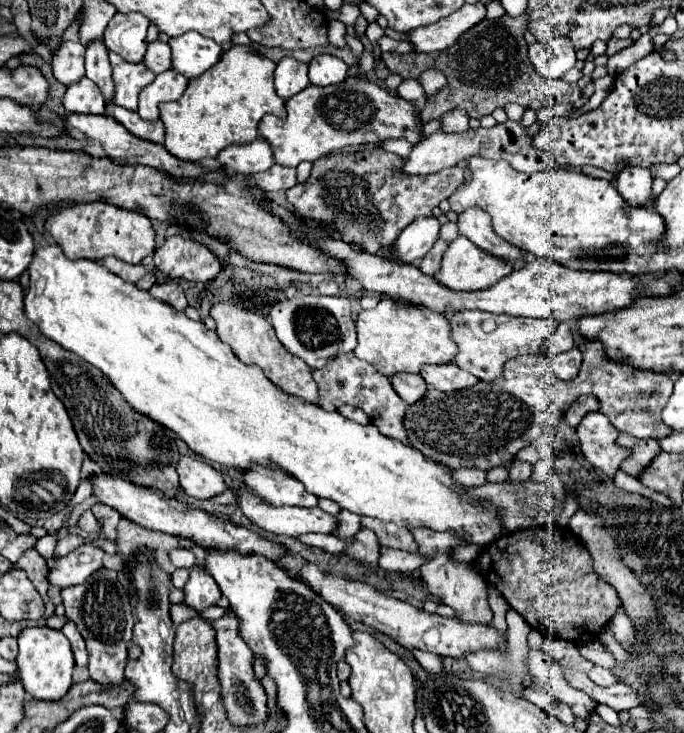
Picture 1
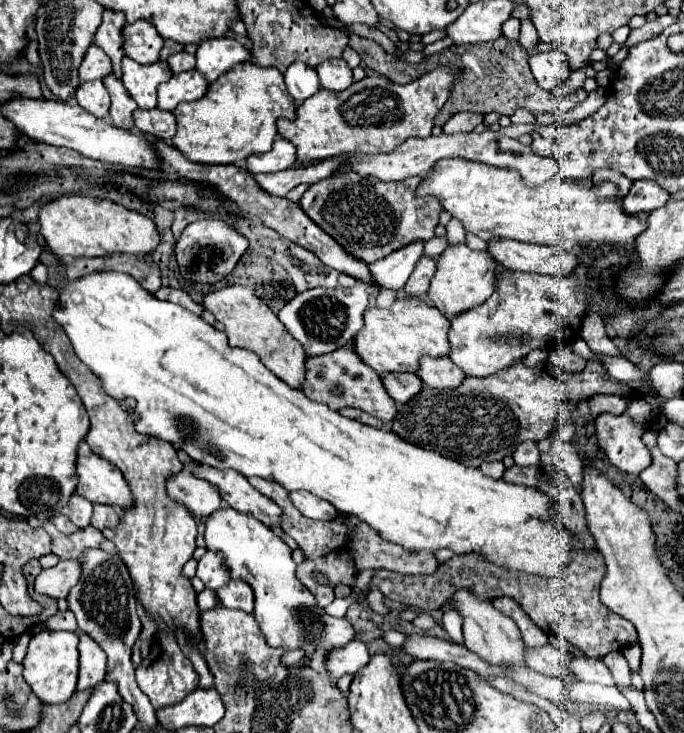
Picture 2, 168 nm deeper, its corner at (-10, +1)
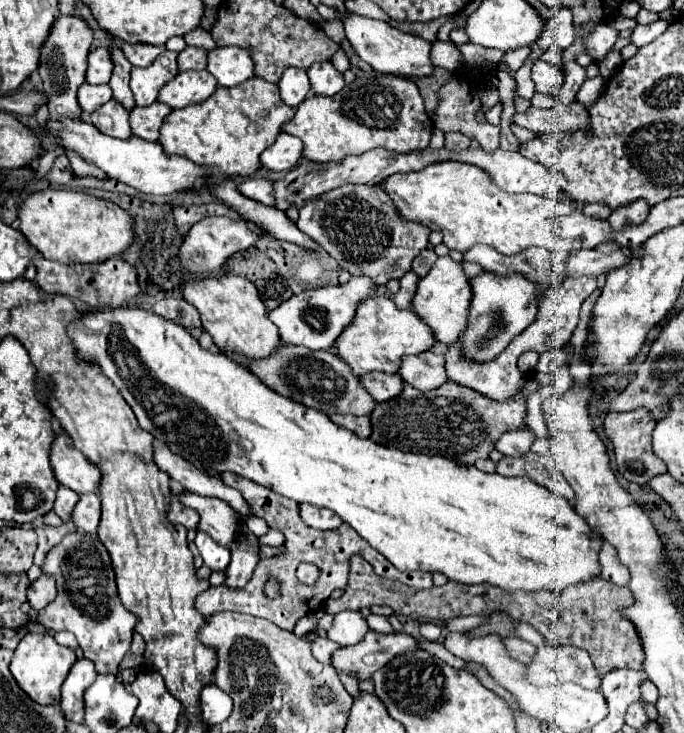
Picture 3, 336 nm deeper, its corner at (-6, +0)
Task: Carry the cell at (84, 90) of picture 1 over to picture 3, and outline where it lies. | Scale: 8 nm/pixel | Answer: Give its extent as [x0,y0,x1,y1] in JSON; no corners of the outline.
[78,84,112,120]

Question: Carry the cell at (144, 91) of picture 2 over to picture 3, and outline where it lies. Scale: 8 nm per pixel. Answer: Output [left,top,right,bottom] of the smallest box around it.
[130,50,178,106]

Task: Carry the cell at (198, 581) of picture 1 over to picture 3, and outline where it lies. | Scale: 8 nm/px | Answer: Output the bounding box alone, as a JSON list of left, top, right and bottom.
[196,530,230,570]

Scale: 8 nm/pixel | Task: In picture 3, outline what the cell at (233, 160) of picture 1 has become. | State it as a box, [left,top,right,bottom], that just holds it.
[260,132,302,172]

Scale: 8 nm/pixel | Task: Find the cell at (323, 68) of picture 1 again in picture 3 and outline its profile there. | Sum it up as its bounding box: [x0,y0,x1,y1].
[308,62,344,96]

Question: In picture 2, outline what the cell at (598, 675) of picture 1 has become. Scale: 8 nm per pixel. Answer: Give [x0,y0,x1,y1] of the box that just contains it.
[568,657,614,685]

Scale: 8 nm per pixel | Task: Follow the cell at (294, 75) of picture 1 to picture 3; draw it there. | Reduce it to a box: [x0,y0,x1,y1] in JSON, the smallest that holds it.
[278,68,310,108]

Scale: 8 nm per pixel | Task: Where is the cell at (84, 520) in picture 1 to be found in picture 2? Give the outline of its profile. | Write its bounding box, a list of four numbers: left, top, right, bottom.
[68,495,92,529]

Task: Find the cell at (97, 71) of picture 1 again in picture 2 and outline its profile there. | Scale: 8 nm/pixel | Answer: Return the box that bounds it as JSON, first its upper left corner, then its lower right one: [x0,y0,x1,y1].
[102,73,138,129]

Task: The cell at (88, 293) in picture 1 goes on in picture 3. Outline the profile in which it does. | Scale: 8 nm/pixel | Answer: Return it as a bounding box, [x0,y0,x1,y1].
[68,308,602,592]

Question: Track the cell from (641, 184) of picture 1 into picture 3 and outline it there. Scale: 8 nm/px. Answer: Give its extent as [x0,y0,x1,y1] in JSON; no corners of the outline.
[608,200,650,230]

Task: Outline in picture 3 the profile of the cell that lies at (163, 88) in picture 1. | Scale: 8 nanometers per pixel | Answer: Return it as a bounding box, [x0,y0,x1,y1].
[158,70,218,108]

